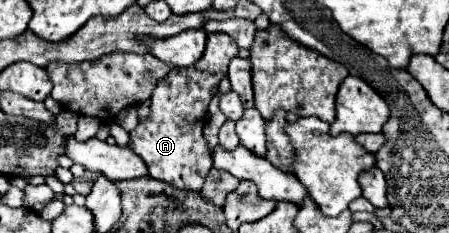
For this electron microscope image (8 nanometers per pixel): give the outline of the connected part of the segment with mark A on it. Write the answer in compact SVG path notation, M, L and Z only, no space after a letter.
M209 34L207 48L193 68L173 70L157 88L151 98L151 116L141 120L131 132L129 148L137 152L155 180L167 182L179 190L201 190L207 172L211 170L209 146L203 138L203 120L211 102L211 90L221 82L227 72L229 60L237 56L237 44L227 34Z

